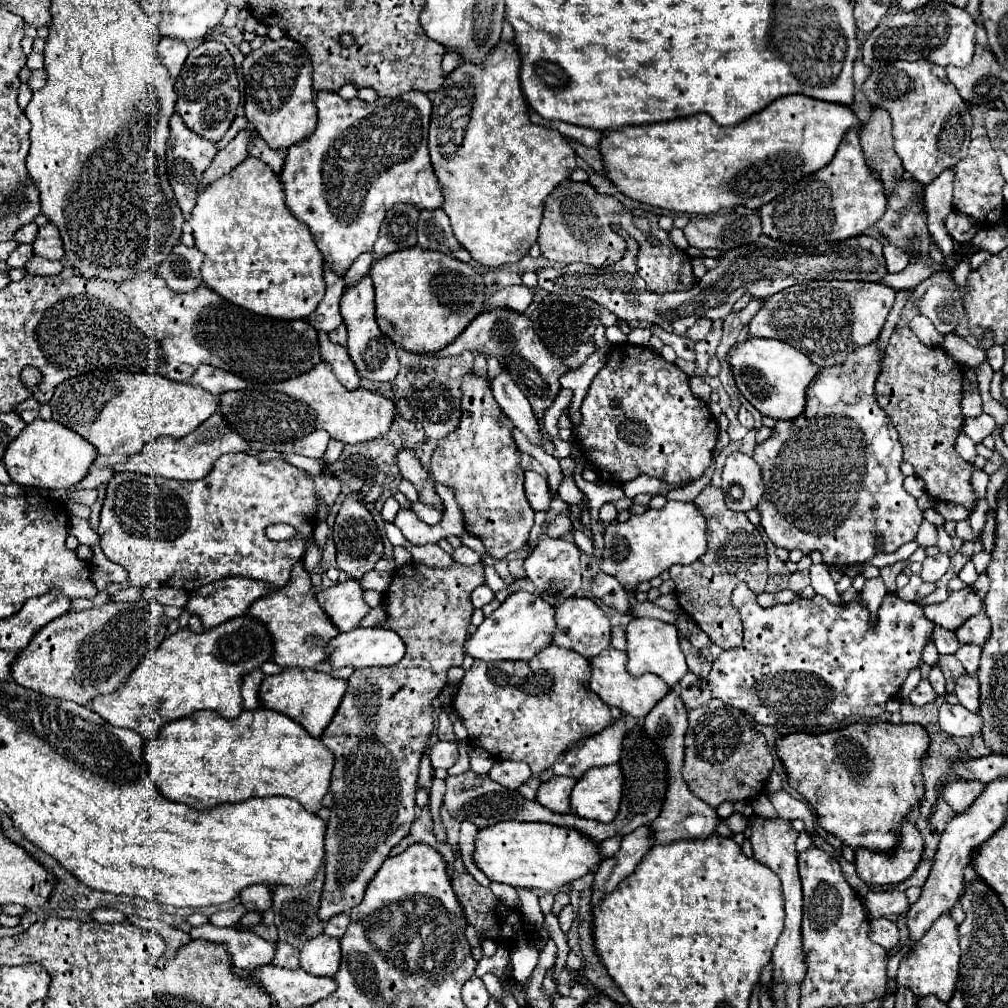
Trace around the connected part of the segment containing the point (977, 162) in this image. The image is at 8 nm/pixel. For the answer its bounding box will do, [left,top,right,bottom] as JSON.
[953,135,1005,225]

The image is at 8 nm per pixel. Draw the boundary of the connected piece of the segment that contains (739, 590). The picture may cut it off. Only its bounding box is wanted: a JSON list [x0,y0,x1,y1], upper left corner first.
[707,583,935,727]

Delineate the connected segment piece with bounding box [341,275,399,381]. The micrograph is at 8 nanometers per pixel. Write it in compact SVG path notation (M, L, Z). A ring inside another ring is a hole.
M363 275L357 283L347 285L341 297L341 317L347 325L347 349L349 355L359 371L361 377L373 379L373 381L391 381L395 379L395 375L399 373L399 359L397 359L397 349L391 343L391 339L387 339L377 323L375 323L375 303L373 303L373 281L369 275Z

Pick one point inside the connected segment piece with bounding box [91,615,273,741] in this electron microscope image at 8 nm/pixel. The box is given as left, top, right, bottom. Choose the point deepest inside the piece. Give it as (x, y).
(189, 671)

